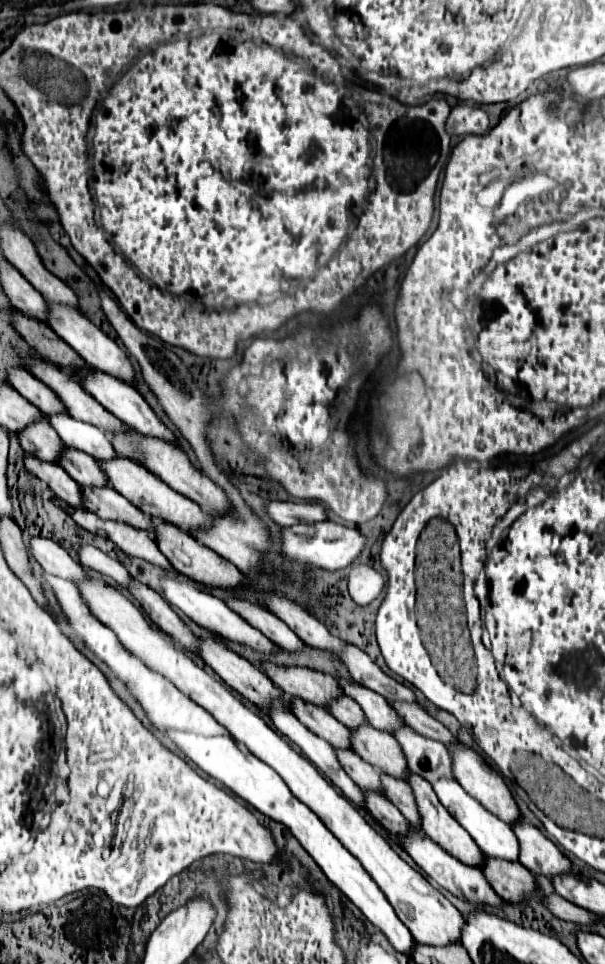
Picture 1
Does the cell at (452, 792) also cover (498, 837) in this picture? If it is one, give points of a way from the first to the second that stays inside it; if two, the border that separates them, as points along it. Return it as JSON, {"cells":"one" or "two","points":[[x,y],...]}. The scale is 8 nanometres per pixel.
{"cells":"one","points":[[474,817]]}

